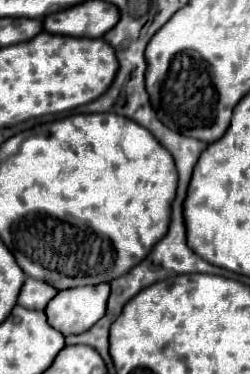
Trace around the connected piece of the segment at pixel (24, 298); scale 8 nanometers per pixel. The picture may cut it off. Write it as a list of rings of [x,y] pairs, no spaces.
[[[31,277],[25,279],[17,303],[27,309],[45,309],[45,305],[55,297],[55,287],[47,285],[45,281],[35,281]]]

